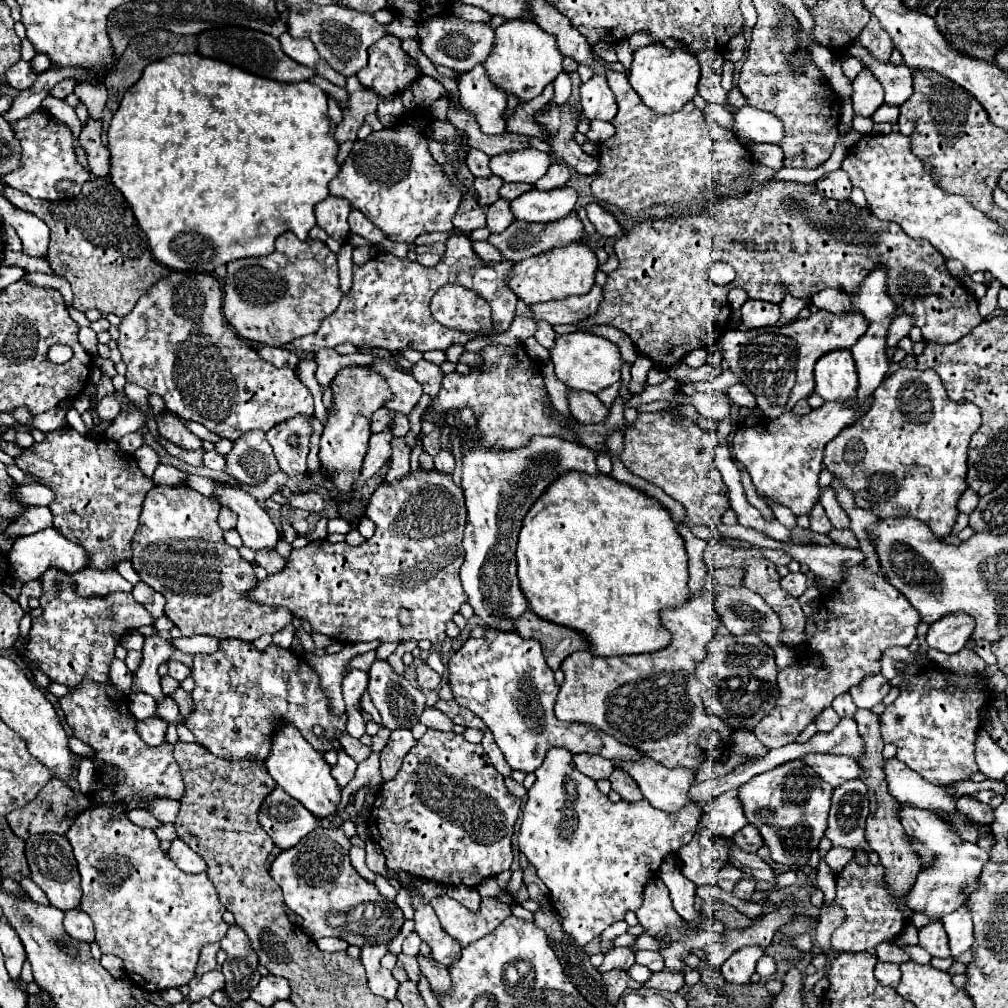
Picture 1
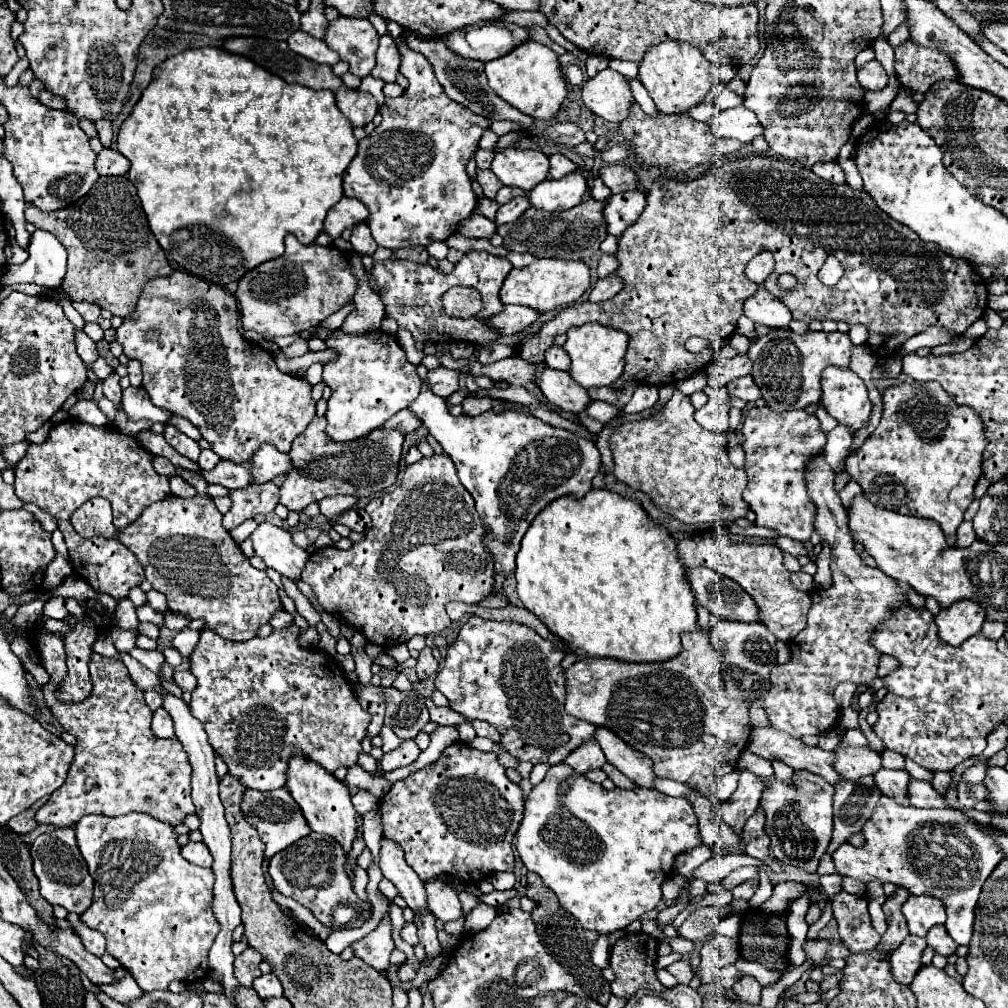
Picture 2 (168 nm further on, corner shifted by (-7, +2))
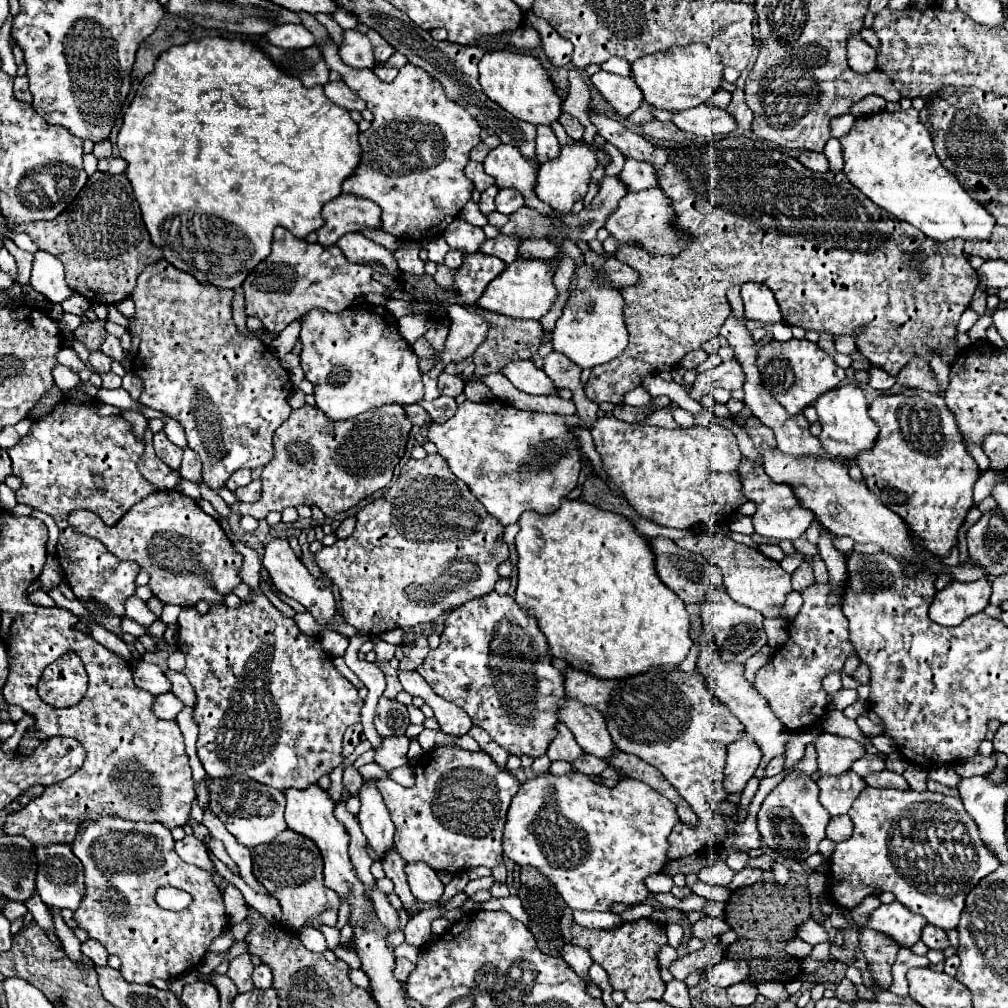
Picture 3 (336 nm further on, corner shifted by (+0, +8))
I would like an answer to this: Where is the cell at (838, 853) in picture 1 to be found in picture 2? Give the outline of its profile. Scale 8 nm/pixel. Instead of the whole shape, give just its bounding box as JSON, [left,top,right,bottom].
[833,796,1005,946]

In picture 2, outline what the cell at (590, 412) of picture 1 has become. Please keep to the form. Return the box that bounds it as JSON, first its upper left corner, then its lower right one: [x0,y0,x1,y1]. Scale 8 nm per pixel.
[537,368,591,414]

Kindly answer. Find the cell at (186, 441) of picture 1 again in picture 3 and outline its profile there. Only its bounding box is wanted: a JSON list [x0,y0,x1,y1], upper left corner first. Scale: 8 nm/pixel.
[154,432,182,470]

